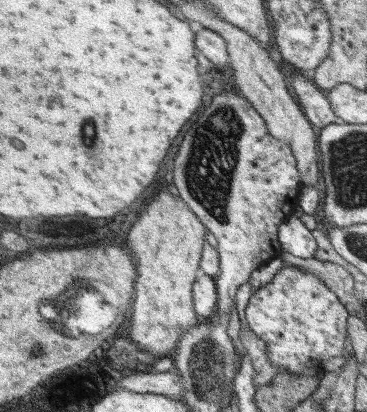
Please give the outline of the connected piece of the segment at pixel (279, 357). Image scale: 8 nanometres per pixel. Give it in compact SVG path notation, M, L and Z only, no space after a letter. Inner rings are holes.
M283 265L270 283L261 287L248 301L244 314L249 321L251 330L260 335L267 343L270 360L285 373L305 373L305 375L323 374L323 359L343 355L347 349L345 329L349 313L334 292L322 283L314 274L304 272L294 266Z

